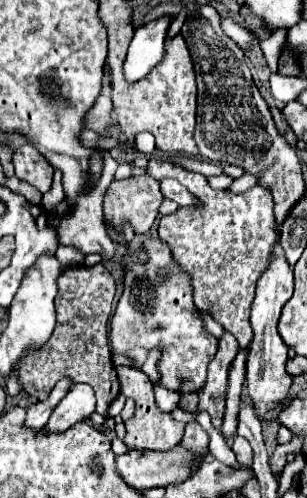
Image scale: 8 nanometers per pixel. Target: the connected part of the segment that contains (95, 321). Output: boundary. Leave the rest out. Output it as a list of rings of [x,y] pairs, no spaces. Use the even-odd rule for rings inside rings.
[[[102,263],[94,267],[68,267],[60,275],[56,295],[56,329],[50,341],[30,357],[26,355],[20,365],[20,385],[28,395],[44,401],[54,385],[68,377],[74,385],[92,385],[96,395],[96,413],[108,417],[108,407],[120,393],[116,367],[112,367],[112,359],[108,359],[108,317],[112,313],[114,289],[114,277]]]

